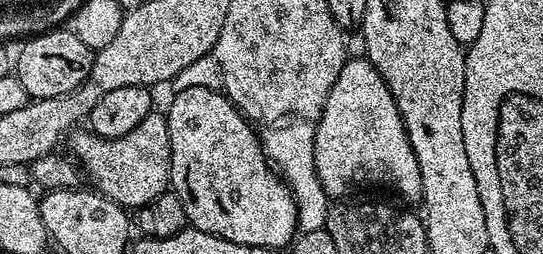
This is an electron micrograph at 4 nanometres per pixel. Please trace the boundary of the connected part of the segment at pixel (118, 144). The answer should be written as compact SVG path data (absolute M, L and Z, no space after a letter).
M152 112L144 116L128 136L101 138L89 129L78 128L69 135L68 146L69 142L69 153L81 173L90 177L89 185L117 206L141 208L171 189L172 144L165 113Z

